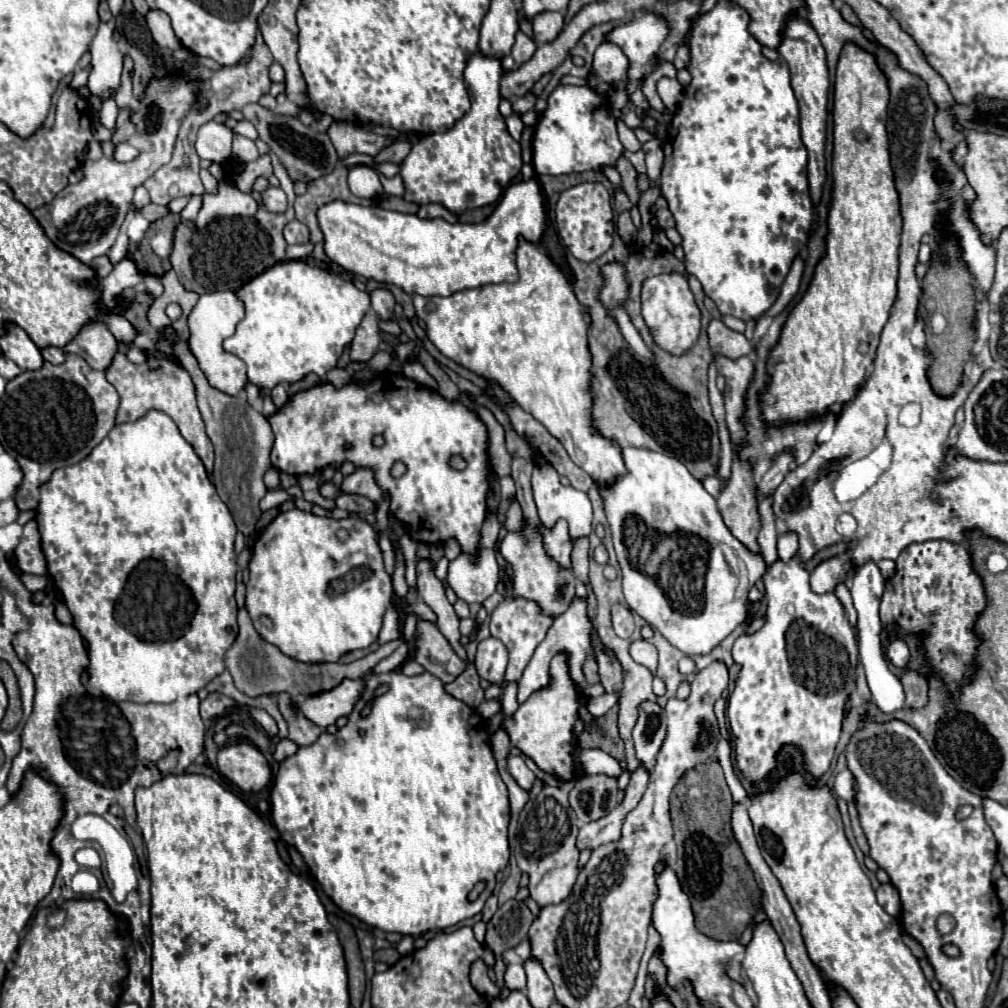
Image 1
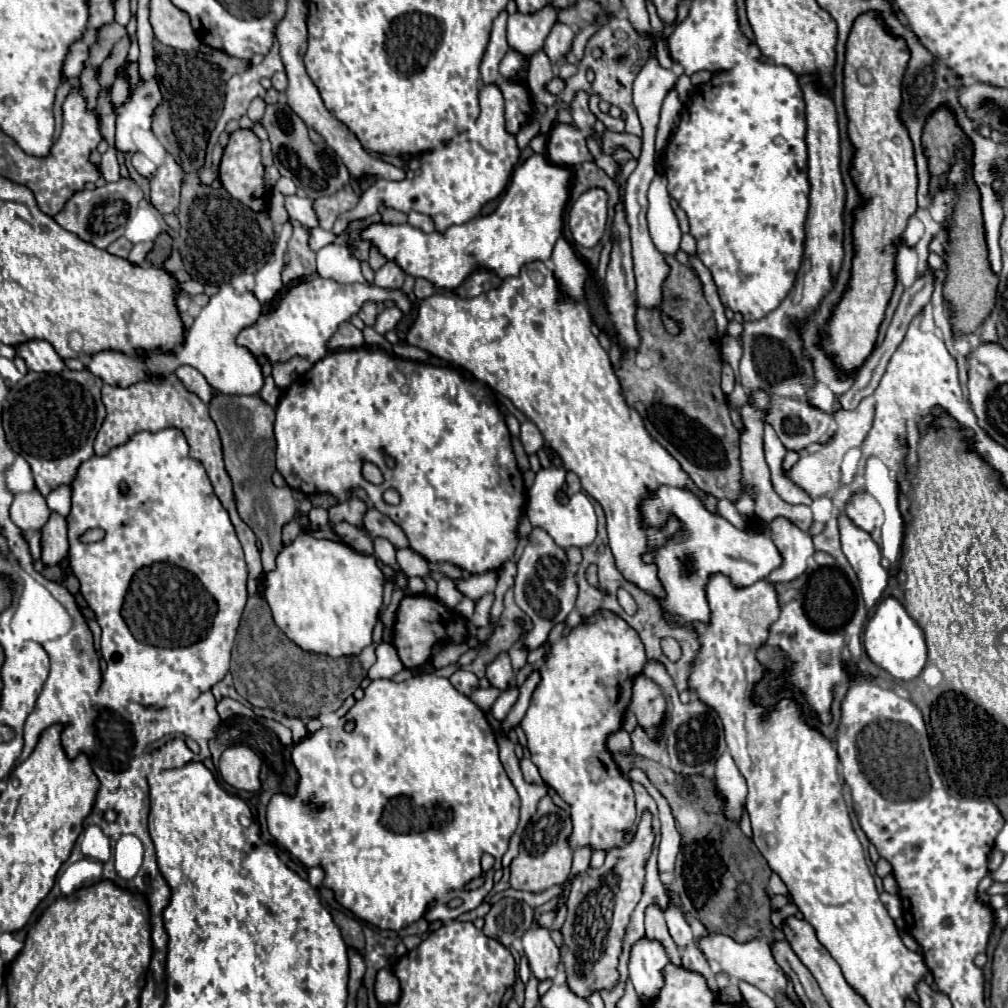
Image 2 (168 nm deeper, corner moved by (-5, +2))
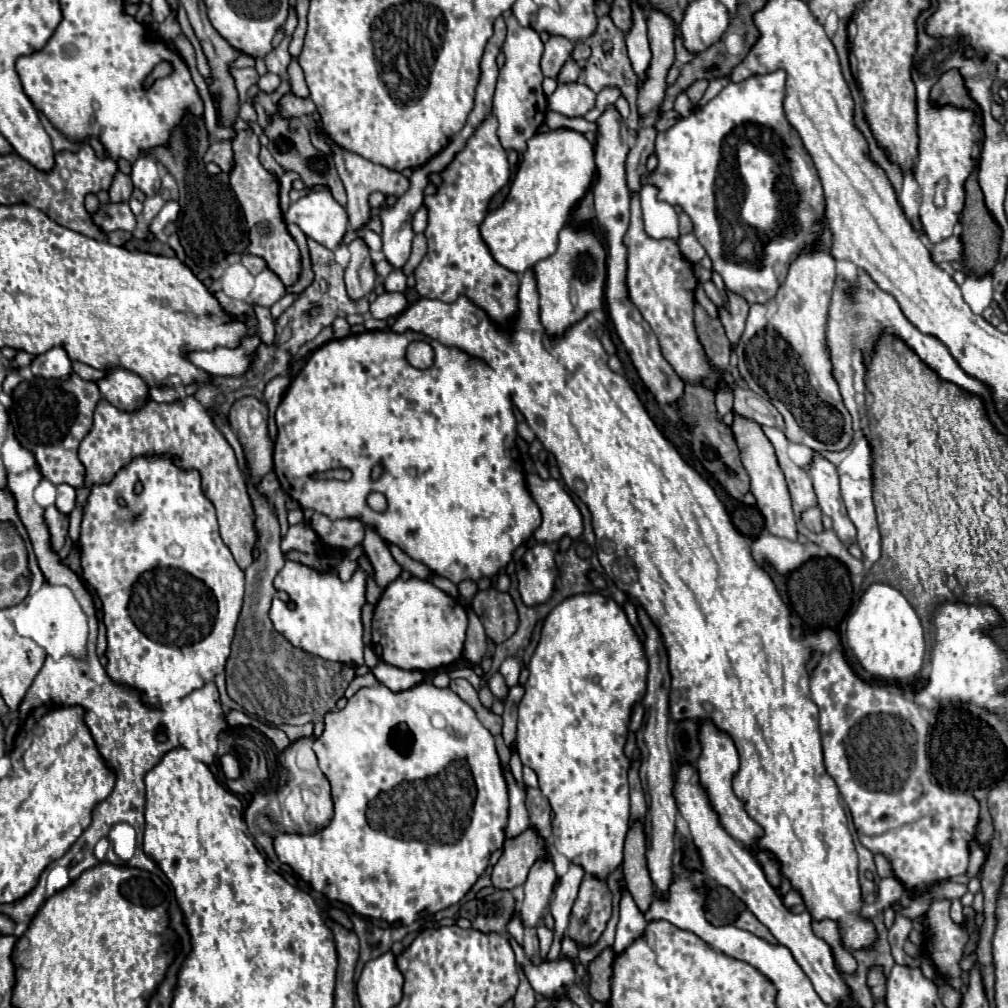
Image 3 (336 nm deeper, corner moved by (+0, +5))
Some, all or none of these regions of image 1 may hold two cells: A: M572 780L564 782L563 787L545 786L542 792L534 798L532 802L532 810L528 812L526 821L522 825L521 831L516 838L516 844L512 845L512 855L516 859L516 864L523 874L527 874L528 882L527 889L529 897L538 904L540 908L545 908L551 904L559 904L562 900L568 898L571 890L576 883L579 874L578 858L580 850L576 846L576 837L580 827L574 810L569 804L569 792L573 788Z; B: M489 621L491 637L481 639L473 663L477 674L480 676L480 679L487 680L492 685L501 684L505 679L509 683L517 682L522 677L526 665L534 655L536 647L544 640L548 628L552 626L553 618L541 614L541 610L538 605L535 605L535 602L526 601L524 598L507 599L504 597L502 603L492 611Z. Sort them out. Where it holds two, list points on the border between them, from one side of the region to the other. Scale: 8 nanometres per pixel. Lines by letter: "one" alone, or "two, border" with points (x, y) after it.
A: one
B: two, border (491, 637), (496, 637), (506, 649), (508, 661), (504, 672), (505, 678)

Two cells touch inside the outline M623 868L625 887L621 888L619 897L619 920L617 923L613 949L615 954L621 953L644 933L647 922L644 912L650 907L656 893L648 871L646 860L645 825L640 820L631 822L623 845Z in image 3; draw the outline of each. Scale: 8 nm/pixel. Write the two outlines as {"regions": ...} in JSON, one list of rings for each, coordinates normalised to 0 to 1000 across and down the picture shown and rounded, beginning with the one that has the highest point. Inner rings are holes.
{"regions":[[[[635,813],[626,815],[618,838],[620,880],[638,907],[645,900],[651,886],[641,853],[640,818]]],[[[622,880],[616,881],[614,890],[614,913],[612,916],[608,941],[610,946],[616,945],[639,926],[642,915],[639,907],[629,895]]]]}

